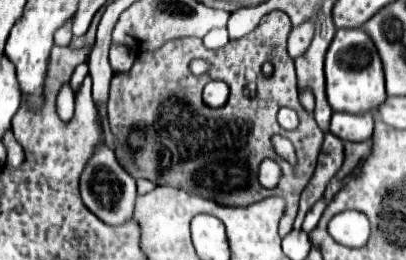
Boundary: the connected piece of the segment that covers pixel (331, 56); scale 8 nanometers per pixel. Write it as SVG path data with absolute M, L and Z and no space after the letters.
M337 29L325 55L327 101L333 111L367 113L385 101L385 77L375 43L363 29Z

